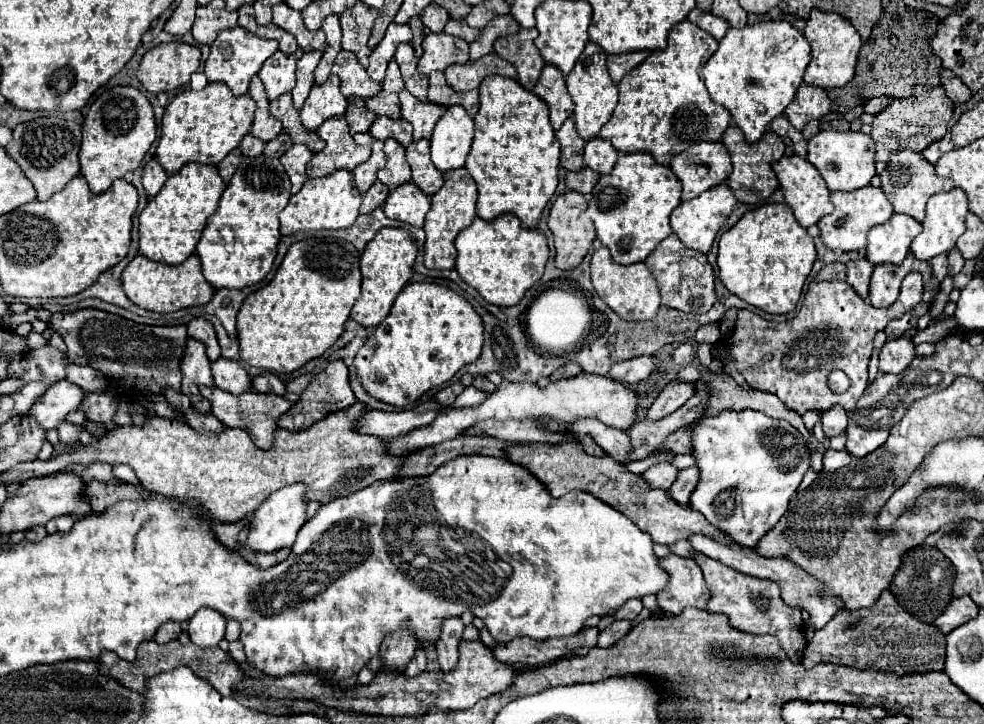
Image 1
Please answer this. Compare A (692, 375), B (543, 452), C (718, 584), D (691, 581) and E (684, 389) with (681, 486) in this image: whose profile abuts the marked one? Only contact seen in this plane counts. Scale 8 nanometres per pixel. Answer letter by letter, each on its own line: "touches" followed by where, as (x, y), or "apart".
A: apart
B: touches (674, 500)
C: apart
D: apart
E: apart

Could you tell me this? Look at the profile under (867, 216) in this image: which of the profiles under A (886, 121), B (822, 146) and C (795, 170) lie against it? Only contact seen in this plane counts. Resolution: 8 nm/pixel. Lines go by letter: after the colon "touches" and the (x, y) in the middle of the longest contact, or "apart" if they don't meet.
A: apart
B: touches (851, 189)
C: touches (827, 213)

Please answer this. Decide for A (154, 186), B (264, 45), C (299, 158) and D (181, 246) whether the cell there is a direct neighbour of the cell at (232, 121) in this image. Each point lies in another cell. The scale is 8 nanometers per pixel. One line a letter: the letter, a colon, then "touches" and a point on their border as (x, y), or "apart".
A: touches (162, 166)
B: touches (228, 87)
C: apart
D: touches (192, 162)

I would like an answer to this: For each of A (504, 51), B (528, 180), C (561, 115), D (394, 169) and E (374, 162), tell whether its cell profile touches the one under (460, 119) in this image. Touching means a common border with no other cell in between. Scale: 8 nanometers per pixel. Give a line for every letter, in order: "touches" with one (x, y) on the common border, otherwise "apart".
A: apart
B: touches (471, 141)
C: apart
D: apart
E: apart

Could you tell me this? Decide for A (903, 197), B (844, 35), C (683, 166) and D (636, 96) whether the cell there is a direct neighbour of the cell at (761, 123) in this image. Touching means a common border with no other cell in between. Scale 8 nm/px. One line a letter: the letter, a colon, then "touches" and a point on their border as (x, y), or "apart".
A: apart
B: touches (810, 55)
C: apart
D: touches (708, 90)

